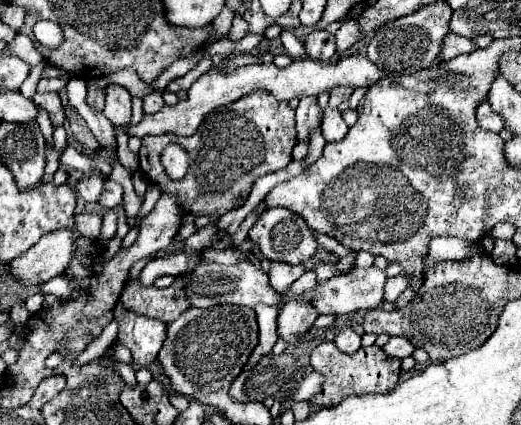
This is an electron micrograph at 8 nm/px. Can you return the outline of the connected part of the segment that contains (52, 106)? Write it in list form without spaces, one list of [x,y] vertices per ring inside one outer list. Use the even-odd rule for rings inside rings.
[[[36,94],[34,96],[34,104],[44,108],[50,114],[52,126],[62,126],[64,124],[66,114],[64,114],[64,106],[60,104],[60,96],[58,94]]]

